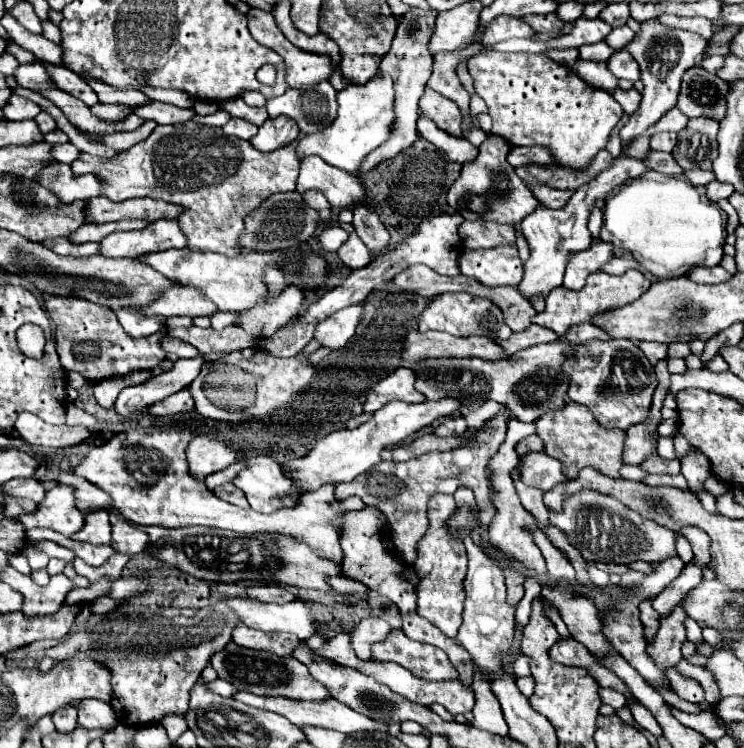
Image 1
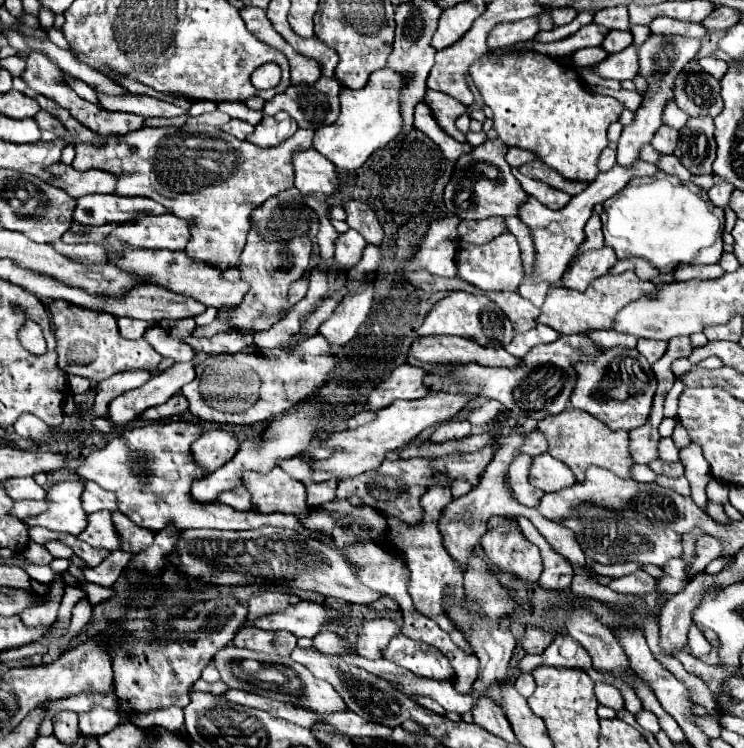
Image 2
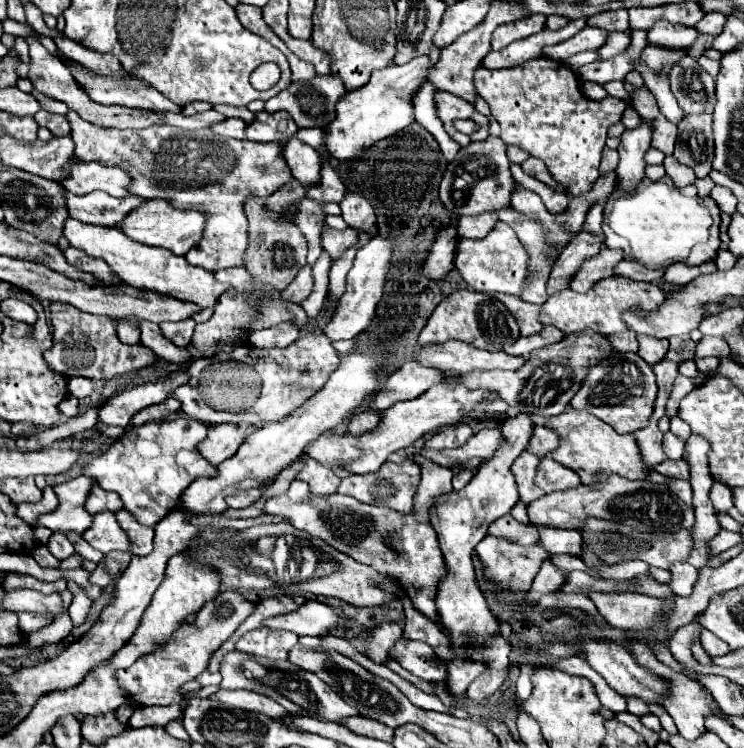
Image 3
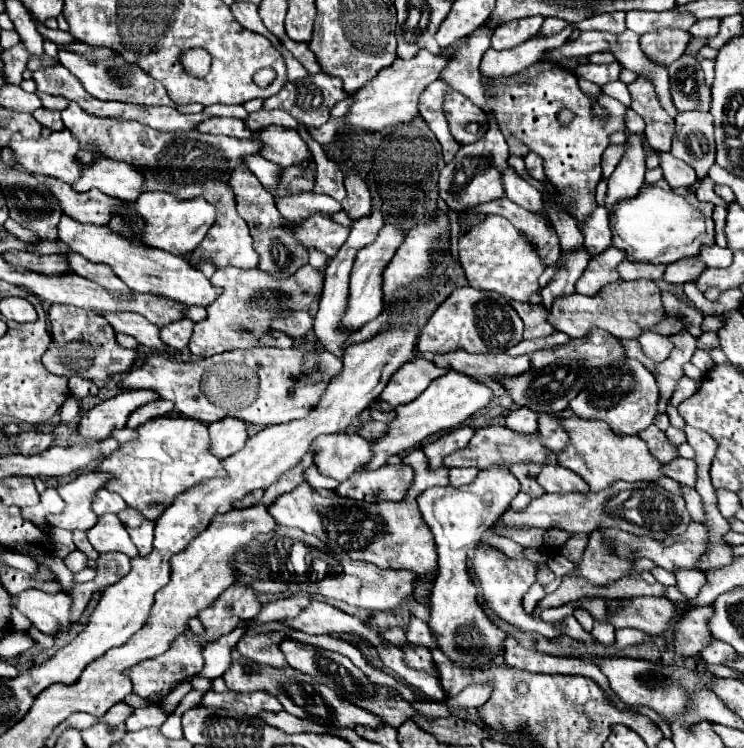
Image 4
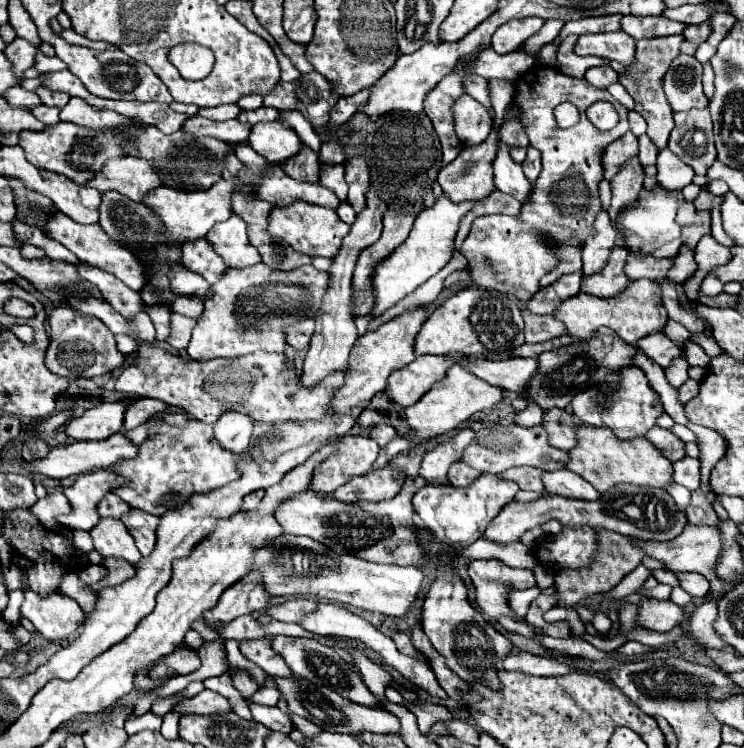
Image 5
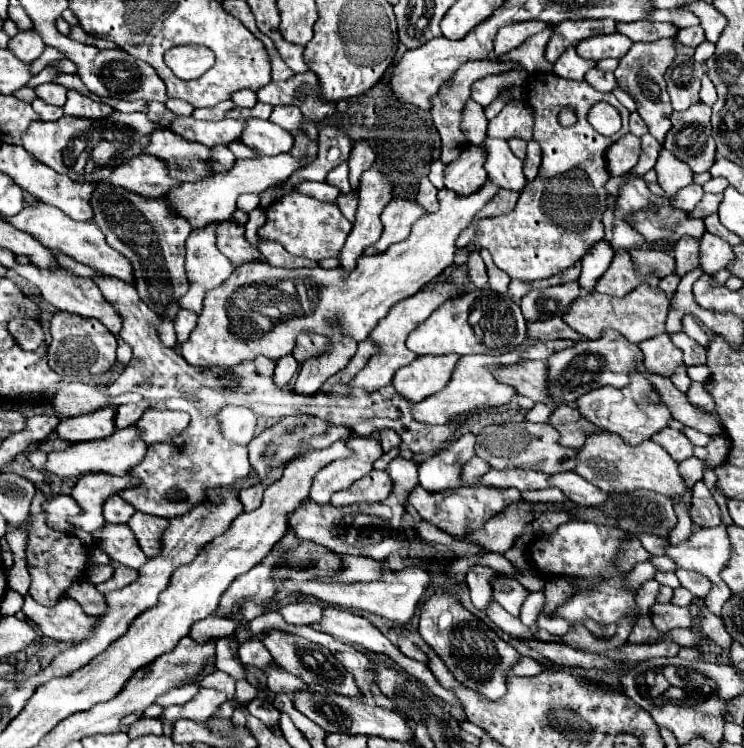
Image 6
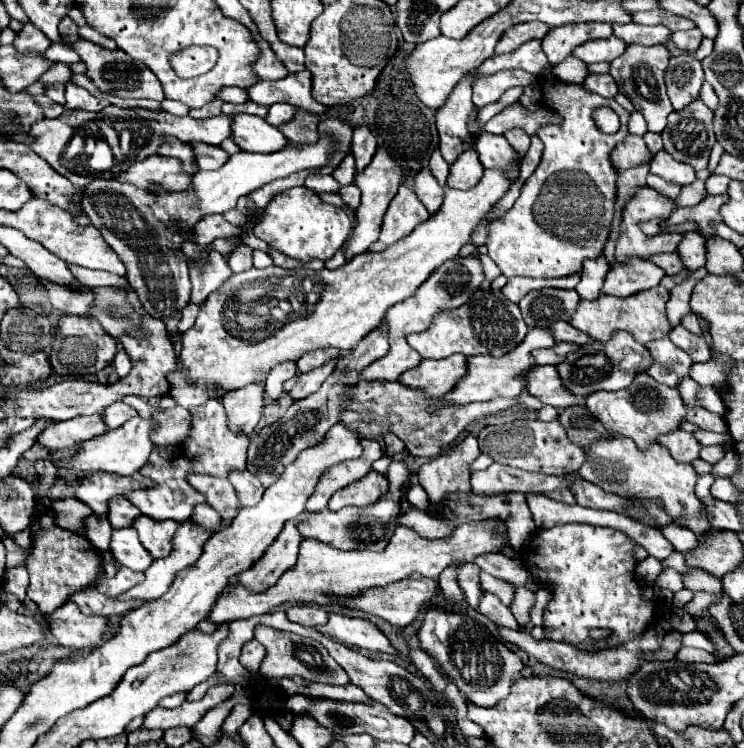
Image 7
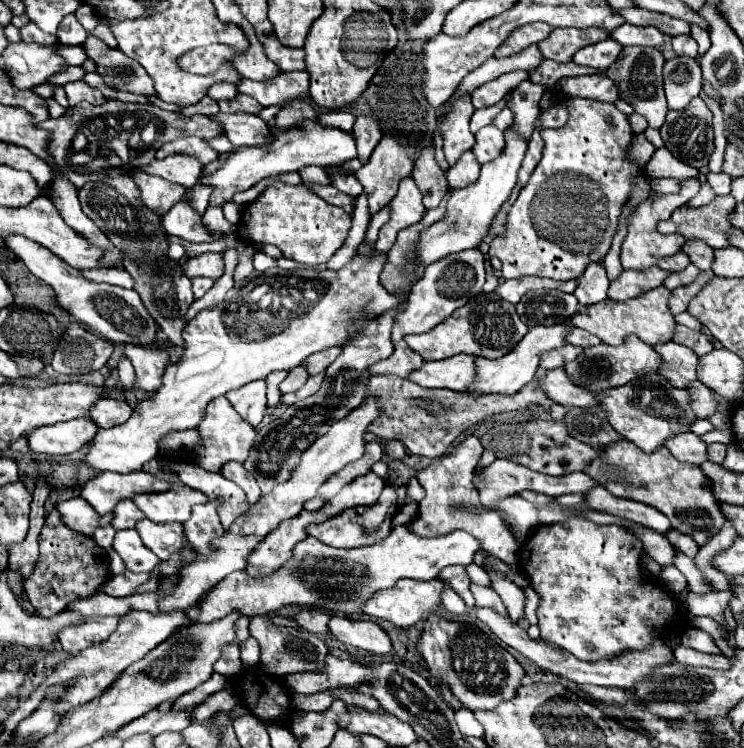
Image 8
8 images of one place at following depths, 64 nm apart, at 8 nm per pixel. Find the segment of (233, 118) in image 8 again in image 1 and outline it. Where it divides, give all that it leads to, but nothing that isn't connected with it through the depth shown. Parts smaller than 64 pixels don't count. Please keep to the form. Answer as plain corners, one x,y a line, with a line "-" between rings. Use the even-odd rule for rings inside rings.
306,156
300,160
296,190
300,194
320,190
336,208
352,208
364,200
364,188
354,174
334,168
318,156

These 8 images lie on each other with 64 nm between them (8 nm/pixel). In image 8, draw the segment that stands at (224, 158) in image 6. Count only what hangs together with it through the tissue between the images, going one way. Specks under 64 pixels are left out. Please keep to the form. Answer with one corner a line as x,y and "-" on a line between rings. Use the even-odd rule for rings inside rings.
178,138
174,142
170,142
168,146
162,146
158,152
156,152
156,158
166,158
168,154
172,152
184,152
184,154
192,154
196,158
200,158
200,162
208,164
212,160
218,158
218,152
212,150
204,140
200,138

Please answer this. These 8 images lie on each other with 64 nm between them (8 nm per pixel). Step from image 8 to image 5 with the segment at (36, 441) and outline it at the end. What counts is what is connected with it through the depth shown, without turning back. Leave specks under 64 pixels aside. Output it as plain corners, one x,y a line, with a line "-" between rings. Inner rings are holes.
102,402
88,408
80,418
72,418
66,424
66,436
74,440
104,440
116,432
122,432
124,418
122,402

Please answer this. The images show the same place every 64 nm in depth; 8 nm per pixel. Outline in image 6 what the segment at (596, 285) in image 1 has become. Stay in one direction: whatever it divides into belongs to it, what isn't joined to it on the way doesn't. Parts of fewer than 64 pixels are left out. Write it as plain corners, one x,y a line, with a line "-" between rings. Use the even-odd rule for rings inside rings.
638,286
632,290
632,294
626,294
624,298
608,296
608,294
580,294
576,302
572,302
568,314
564,316
564,322
574,328
578,334
590,340
598,340
600,334
606,328
618,330
624,334
630,342
640,344
642,340
660,336
666,332
666,314
668,314
668,296
662,288
652,286

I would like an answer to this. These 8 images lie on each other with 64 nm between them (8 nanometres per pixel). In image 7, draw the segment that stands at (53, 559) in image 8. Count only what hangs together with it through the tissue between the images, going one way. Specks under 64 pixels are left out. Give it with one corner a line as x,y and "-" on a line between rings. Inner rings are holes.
44,512
32,548
34,552
28,562
28,574
30,574
28,598
38,606
42,614
52,614
76,592
90,588
102,572
100,552
92,546
92,542
84,534
76,534
60,528
56,524
54,512

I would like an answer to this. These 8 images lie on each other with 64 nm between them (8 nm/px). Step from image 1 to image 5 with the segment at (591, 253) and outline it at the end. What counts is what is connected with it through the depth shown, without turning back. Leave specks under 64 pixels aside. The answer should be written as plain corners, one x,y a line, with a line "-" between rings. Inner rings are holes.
616,246
616,250
612,252
612,262
608,262
608,266
600,270
600,274
594,274
592,278
588,278
588,282
582,282
582,292
608,298
626,290
626,286
632,282
624,272
626,258
628,250
624,246

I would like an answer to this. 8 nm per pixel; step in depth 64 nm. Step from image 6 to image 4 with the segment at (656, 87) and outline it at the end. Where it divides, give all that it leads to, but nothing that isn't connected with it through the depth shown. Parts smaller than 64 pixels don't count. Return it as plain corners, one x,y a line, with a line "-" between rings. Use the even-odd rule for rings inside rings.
658,30
640,38
644,54
658,66
670,66
676,58
680,58
688,42
690,34
684,30
-
638,76
634,82
628,84
632,94
632,110
638,112
646,122
646,138
656,152
668,152
674,134
674,120
662,108
654,84
646,76

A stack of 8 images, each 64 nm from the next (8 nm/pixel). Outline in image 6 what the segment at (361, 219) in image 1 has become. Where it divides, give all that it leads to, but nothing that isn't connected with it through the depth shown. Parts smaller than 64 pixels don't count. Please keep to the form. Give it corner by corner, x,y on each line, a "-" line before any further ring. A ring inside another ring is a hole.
358,140
356,144
352,144
352,154
350,154
350,184
354,190
358,190
358,182
364,170
368,170
372,166
372,162
376,160
376,154
372,150
372,146
368,144
368,140

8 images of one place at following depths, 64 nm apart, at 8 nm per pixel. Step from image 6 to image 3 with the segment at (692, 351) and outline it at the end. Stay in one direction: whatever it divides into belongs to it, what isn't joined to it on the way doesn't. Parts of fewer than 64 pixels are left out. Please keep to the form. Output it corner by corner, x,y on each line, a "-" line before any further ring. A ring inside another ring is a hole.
714,356
712,358
696,358
694,362
696,362
698,370
704,374
712,374
718,368
718,358
714,358

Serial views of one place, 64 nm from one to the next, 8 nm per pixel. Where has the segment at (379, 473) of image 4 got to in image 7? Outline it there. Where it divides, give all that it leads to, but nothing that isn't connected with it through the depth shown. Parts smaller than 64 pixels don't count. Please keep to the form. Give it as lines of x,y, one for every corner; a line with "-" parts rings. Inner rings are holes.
372,470
364,478
348,484
342,490
338,490
330,498
328,510
336,512
336,510
340,510
344,506
368,506
368,504
374,504
386,490
388,490
388,480

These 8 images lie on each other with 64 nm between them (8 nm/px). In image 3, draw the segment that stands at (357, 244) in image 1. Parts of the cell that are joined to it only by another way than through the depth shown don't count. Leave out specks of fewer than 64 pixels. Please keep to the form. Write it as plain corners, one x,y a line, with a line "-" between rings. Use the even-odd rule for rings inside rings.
322,222
320,242
322,242
322,248
324,248
332,258
340,258
340,254
342,254
348,246
352,246
352,242
356,242
356,230
354,230
354,228
336,230
336,228
328,226
326,222

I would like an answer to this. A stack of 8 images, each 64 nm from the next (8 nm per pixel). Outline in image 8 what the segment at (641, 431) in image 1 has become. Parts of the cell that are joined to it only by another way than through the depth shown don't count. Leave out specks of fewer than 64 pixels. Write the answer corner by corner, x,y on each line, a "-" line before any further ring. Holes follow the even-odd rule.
688,431
678,434
676,438
668,438
668,442
664,442
664,446
680,460
680,462
690,462
700,466
702,462
708,460
706,456
706,442
696,436
696,434

